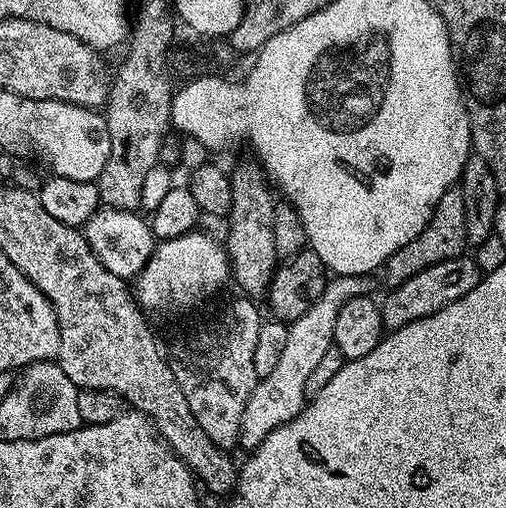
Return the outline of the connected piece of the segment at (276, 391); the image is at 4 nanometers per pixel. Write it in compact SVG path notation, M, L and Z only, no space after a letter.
M339 274L331 277L326 283L324 292L320 292L320 300L304 312L295 322L289 323L288 345L284 347L284 353L280 356L276 368L268 372L268 376L259 378L252 396L248 396L248 404L242 421L241 445L247 448L259 446L270 432L280 424L292 420L302 407L306 405L306 385L308 375L316 368L316 364L324 352L334 344L336 332L336 316L340 316L340 308L348 304L348 300L356 300L369 295L371 279L364 274L356 276L344 276Z

